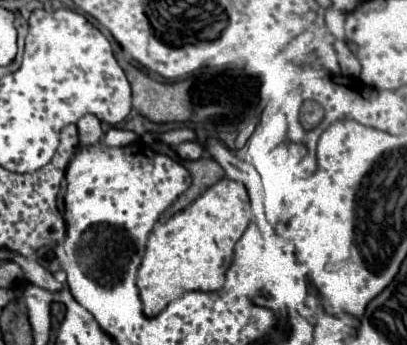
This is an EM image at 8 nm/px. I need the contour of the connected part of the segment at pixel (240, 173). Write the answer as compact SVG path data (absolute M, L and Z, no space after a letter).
M214 139L208 141L206 151L220 163L220 167L222 167L224 173L226 173L226 177L244 183L244 187L246 187L246 191L248 191L248 195L250 195L250 203L252 203L252 211L254 211L254 221L256 221L256 225L258 225L262 231L270 229L270 225L268 225L266 219L264 219L262 181L260 181L260 175L256 173L256 169L254 169L250 163L238 159L230 149L226 149L222 143L218 143L218 141L214 141Z

